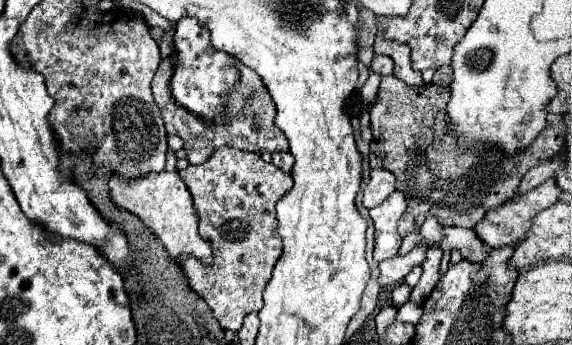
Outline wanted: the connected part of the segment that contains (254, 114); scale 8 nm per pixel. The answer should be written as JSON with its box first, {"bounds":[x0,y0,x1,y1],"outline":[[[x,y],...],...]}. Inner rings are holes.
{"bounds":[152,56,288,164],"outline":[[[172,56],[164,58],[162,64],[156,70],[156,76],[152,80],[152,92],[154,92],[154,100],[162,110],[164,116],[164,126],[168,134],[176,134],[184,140],[184,150],[188,152],[188,160],[190,164],[198,164],[204,162],[208,158],[208,154],[212,154],[212,150],[220,148],[220,146],[234,146],[238,150],[248,150],[248,152],[288,152],[288,140],[284,136],[284,132],[274,124],[274,116],[276,116],[276,106],[272,102],[270,92],[266,90],[264,82],[260,80],[260,76],[250,70],[248,66],[244,66],[242,62],[236,60],[236,68],[240,74],[240,80],[234,84],[234,88],[228,90],[228,104],[226,106],[234,106],[234,122],[226,122],[226,124],[210,124],[210,122],[202,122],[200,116],[188,112],[186,108],[178,106],[172,100],[170,94],[170,78],[174,72],[174,60]]]}

